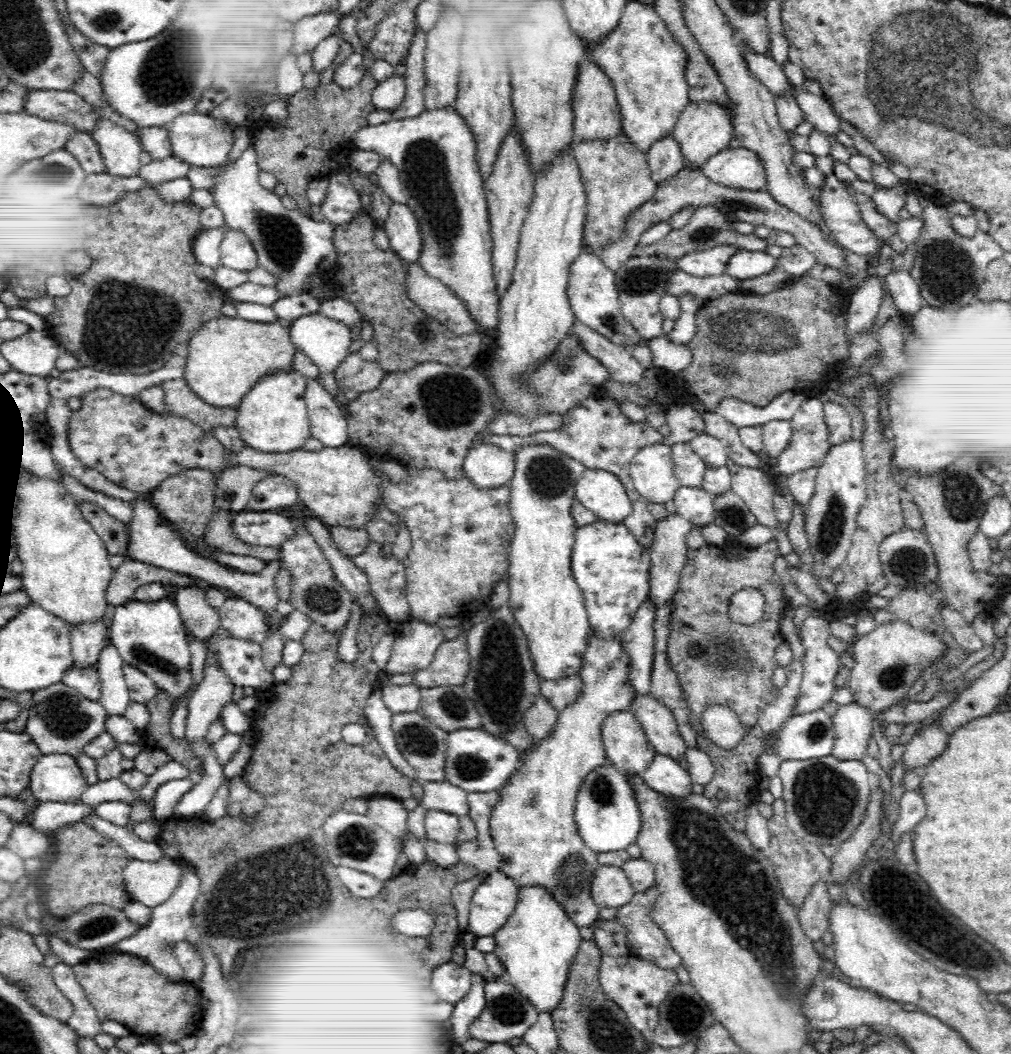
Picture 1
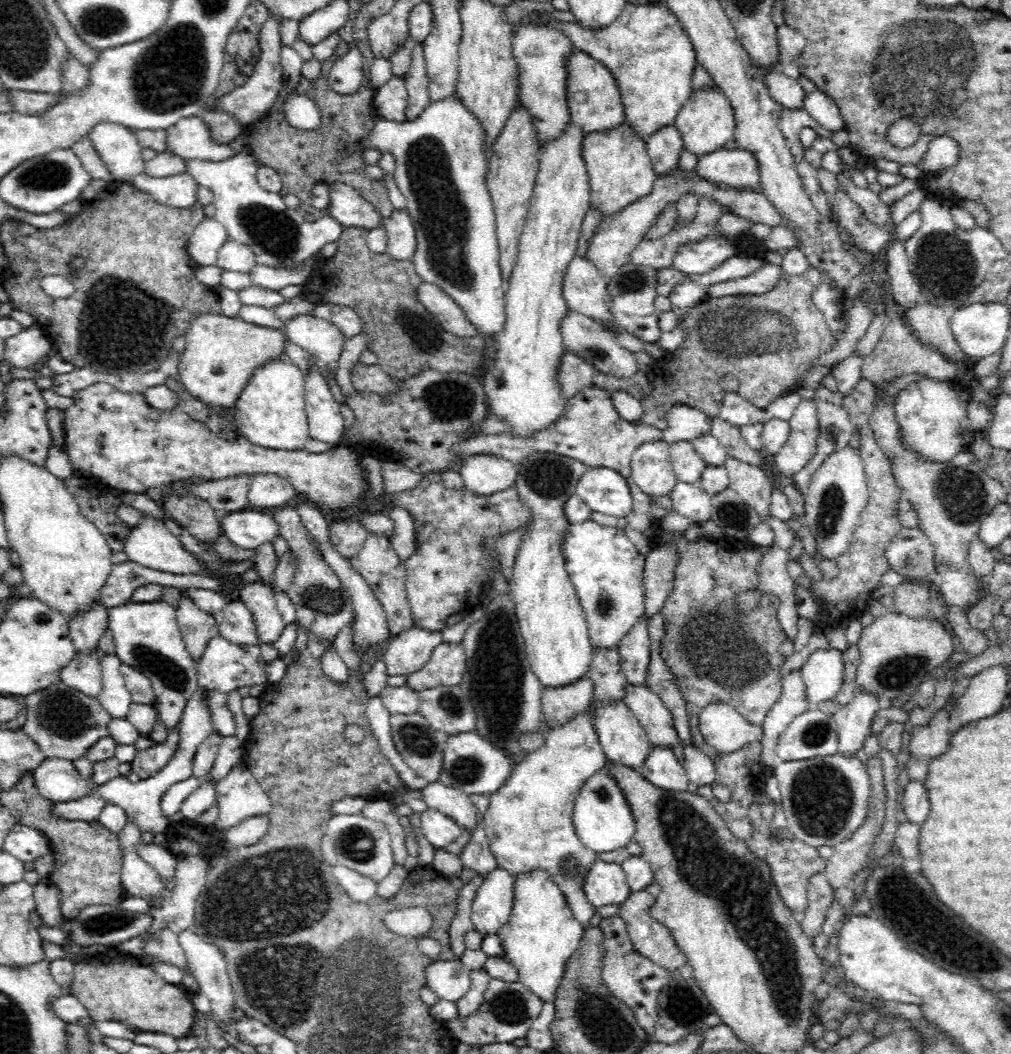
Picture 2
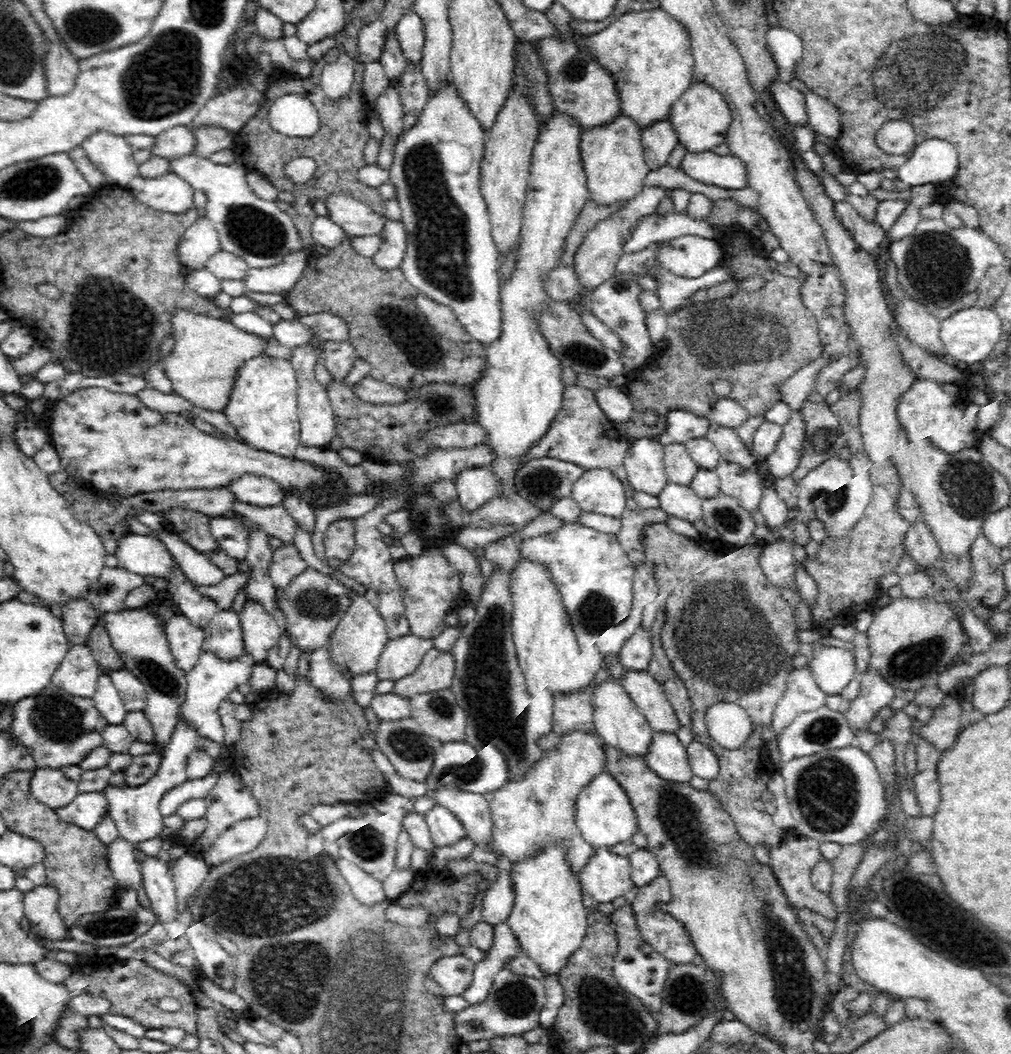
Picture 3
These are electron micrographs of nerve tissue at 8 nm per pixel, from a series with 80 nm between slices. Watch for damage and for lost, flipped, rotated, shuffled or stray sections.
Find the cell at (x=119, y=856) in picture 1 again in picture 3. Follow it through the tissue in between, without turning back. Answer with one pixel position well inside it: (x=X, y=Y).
(x=76, y=864)

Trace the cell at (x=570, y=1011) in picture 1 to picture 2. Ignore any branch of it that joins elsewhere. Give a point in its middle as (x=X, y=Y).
(x=589, y=1021)

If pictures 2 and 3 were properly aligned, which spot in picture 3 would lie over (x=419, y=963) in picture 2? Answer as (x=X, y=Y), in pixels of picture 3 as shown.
(x=426, y=958)

